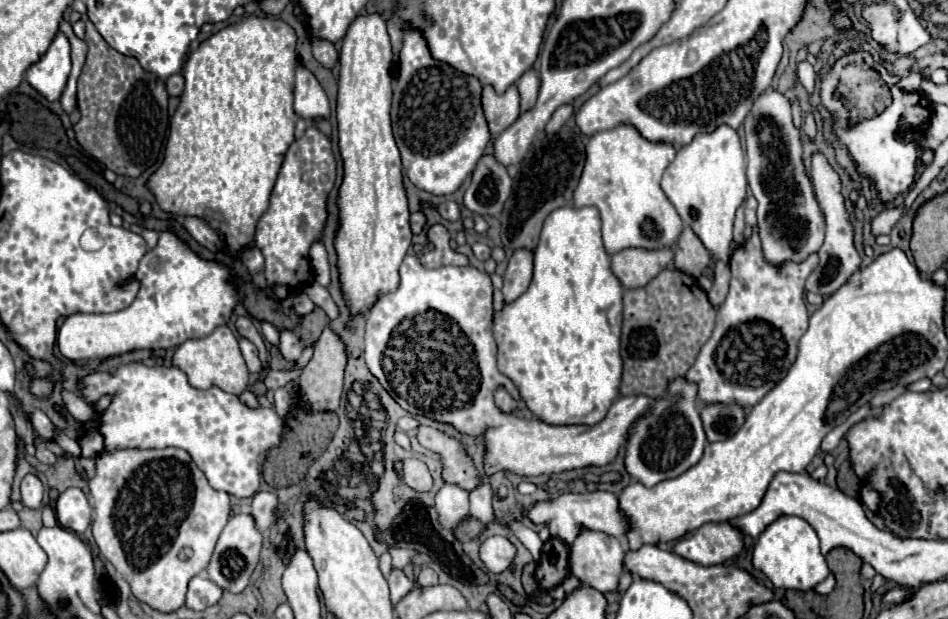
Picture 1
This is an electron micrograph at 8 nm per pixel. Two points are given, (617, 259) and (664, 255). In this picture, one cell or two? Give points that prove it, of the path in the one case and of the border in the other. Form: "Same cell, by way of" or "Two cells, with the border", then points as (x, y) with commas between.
Same cell, by way of (640, 257)

